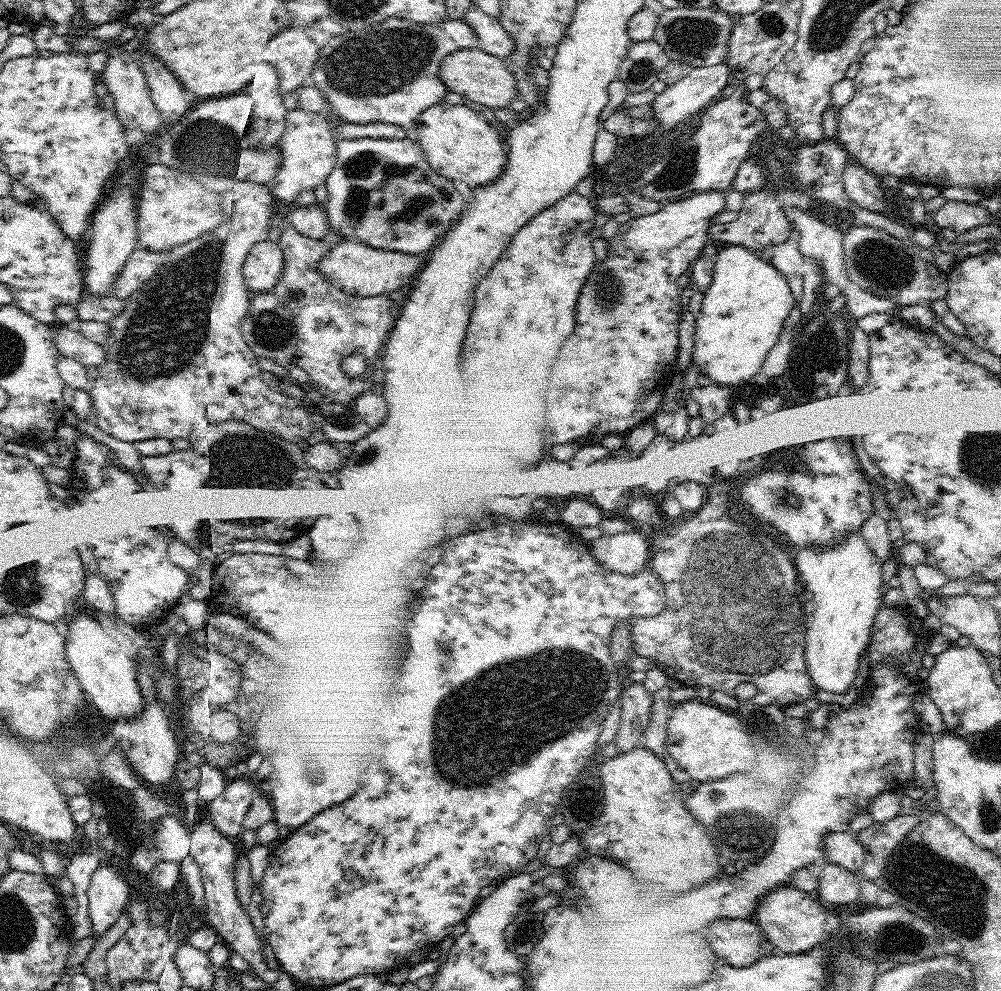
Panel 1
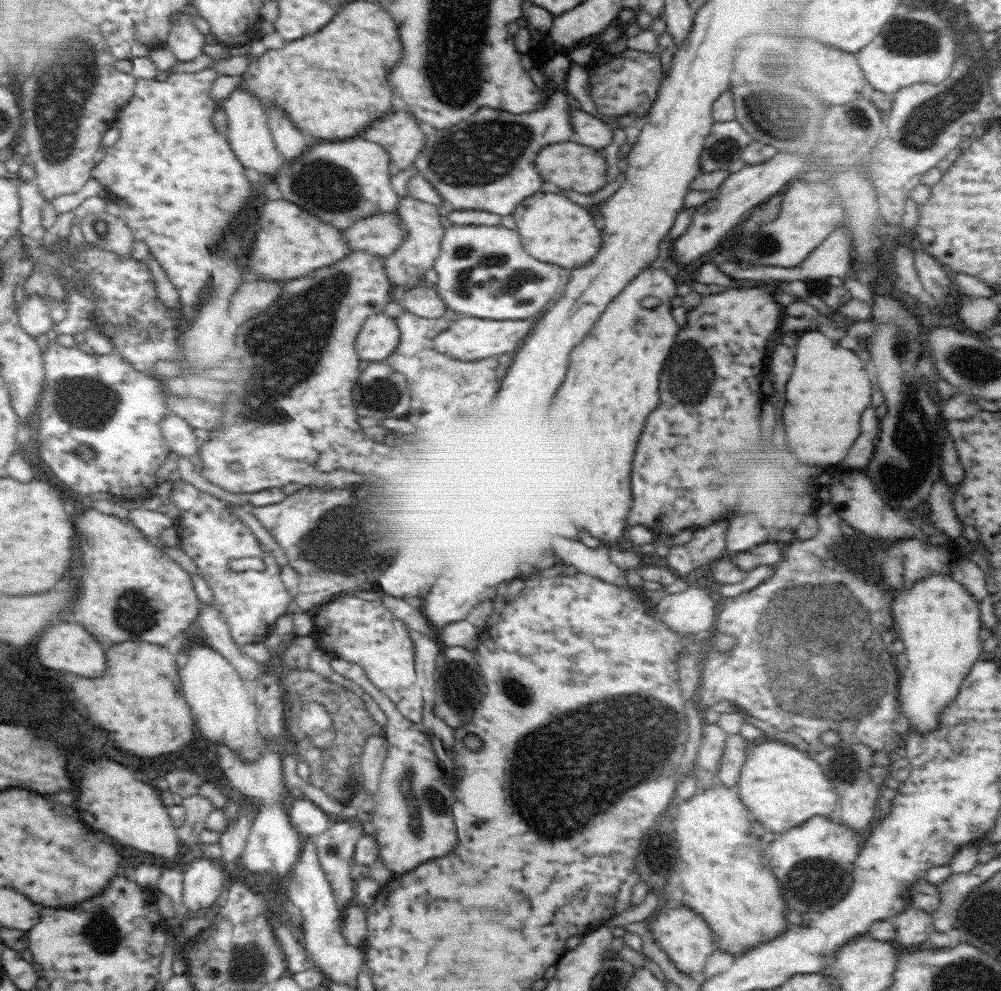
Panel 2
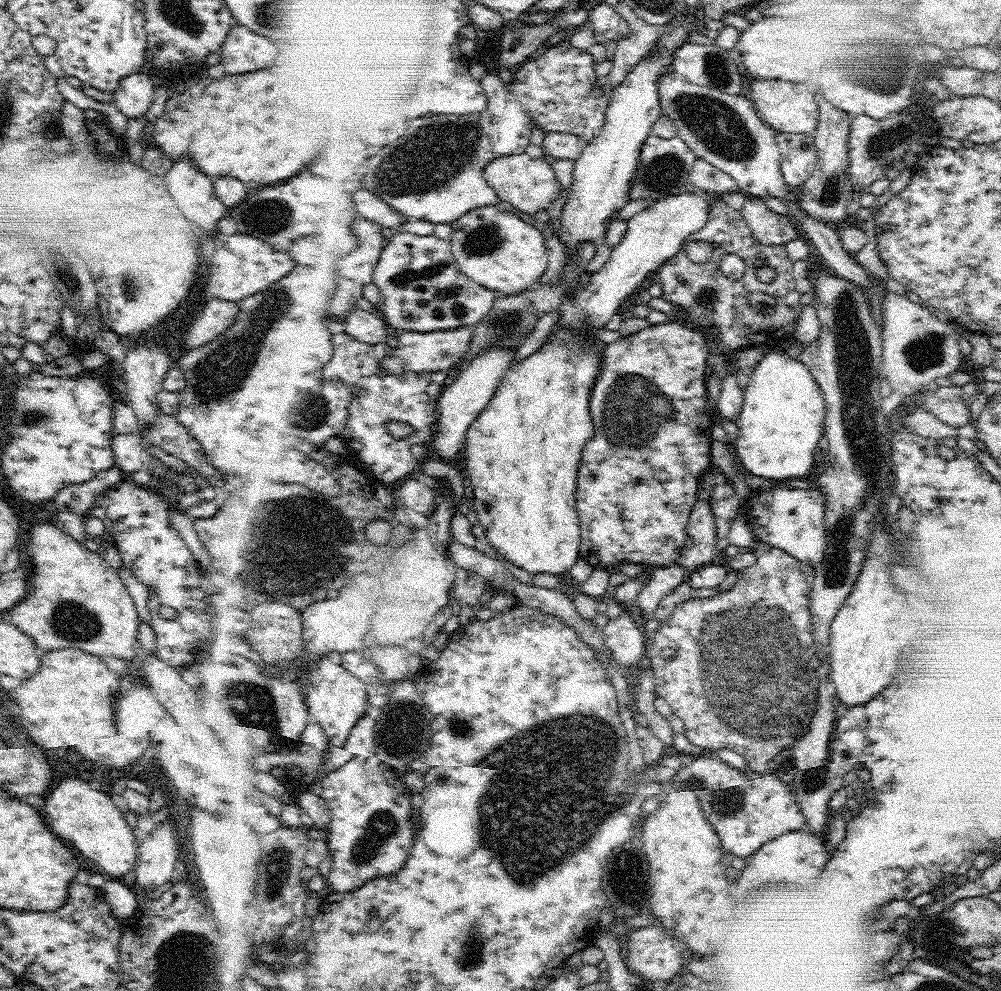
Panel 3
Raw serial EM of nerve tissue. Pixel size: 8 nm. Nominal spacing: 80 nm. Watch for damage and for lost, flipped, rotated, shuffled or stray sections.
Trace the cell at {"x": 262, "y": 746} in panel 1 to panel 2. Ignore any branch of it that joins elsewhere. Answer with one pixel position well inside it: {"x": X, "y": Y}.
{"x": 375, "y": 752}

